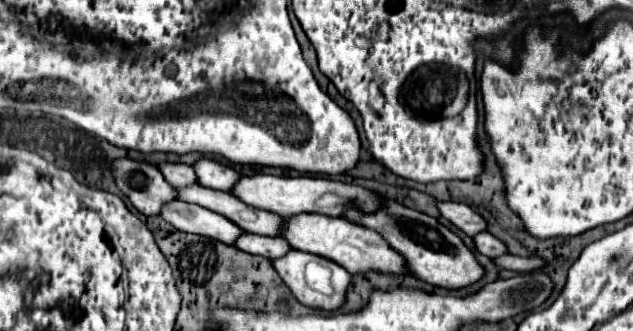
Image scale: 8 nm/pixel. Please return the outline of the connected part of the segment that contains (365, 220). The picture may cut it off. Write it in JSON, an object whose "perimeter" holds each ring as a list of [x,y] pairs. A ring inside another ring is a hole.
{"perimeter":[[[384,199],[384,205],[372,215],[348,211],[346,217],[358,225],[378,231],[388,241],[388,245],[392,249],[396,249],[398,253],[402,253],[406,257],[410,271],[418,279],[422,279],[434,287],[458,291],[458,289],[478,283],[486,275],[486,269],[478,263],[476,253],[472,249],[468,249],[456,233],[452,233],[438,219],[434,219],[426,213],[414,211],[414,209],[404,207],[404,205],[390,201],[390,199]]]}

